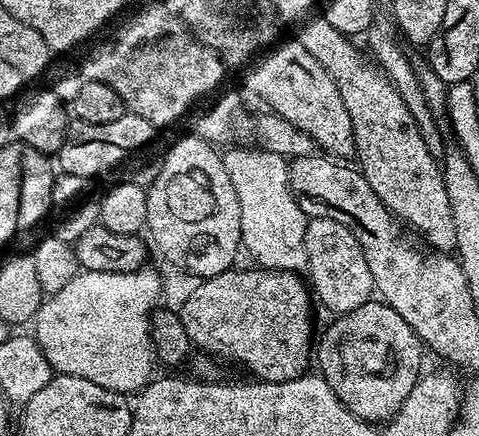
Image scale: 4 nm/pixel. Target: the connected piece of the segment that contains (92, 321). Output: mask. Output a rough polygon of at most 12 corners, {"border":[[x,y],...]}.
{"border":[[82,270],[32,335],[55,373],[150,383],[162,276]]}

